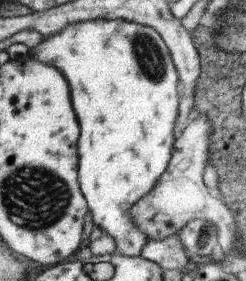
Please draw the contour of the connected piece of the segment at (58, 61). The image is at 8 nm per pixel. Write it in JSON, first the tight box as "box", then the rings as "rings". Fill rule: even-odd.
{"box":[28,20,181,257],"rings":[[[93,20],[70,25],[57,35],[44,37],[44,40],[35,48],[29,50],[28,53],[35,60],[44,64],[56,67],[67,80],[70,89],[70,98],[72,100],[72,108],[76,113],[79,127],[80,138],[78,141],[78,182],[80,183],[80,190],[85,201],[87,202],[91,216],[95,225],[98,225],[101,231],[113,238],[117,244],[114,254],[123,255],[125,257],[137,257],[141,255],[142,249],[148,244],[150,240],[134,223],[134,219],[130,214],[134,205],[139,203],[159,181],[159,178],[168,170],[169,160],[173,154],[173,144],[176,142],[174,136],[175,124],[179,115],[179,106],[181,100],[180,79],[177,75],[176,67],[173,65],[168,46],[163,41],[163,38],[148,25],[139,25],[125,20]]]}

